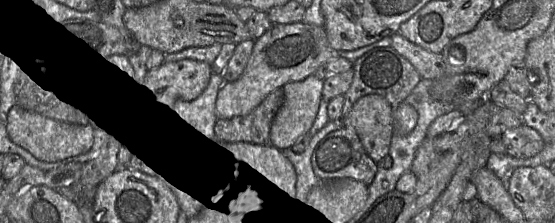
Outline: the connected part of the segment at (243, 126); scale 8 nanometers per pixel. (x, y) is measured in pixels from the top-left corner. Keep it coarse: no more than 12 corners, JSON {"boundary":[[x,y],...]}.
{"boundary":[[281,88],[249,114],[215,120],[225,144],[270,145]]}

